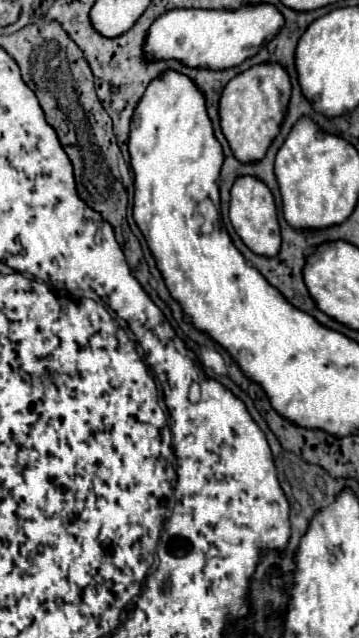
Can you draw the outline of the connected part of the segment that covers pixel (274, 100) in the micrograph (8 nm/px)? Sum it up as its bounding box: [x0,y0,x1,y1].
[219,65,291,163]

